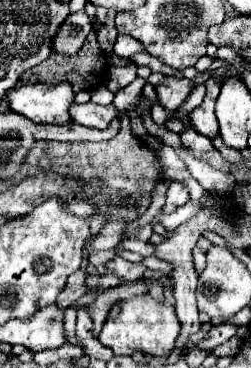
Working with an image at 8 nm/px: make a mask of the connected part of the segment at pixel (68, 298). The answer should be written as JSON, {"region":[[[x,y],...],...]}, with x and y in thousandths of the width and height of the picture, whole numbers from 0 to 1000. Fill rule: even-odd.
{"region":[[[327,720],[303,742],[287,742],[287,747],[271,753],[271,769],[263,769],[255,796],[223,813],[223,823],[231,823],[247,840],[271,840],[271,834],[295,829],[327,802],[351,796],[351,780],[343,780],[343,747],[351,747],[351,736],[343,736],[343,726]]]}

